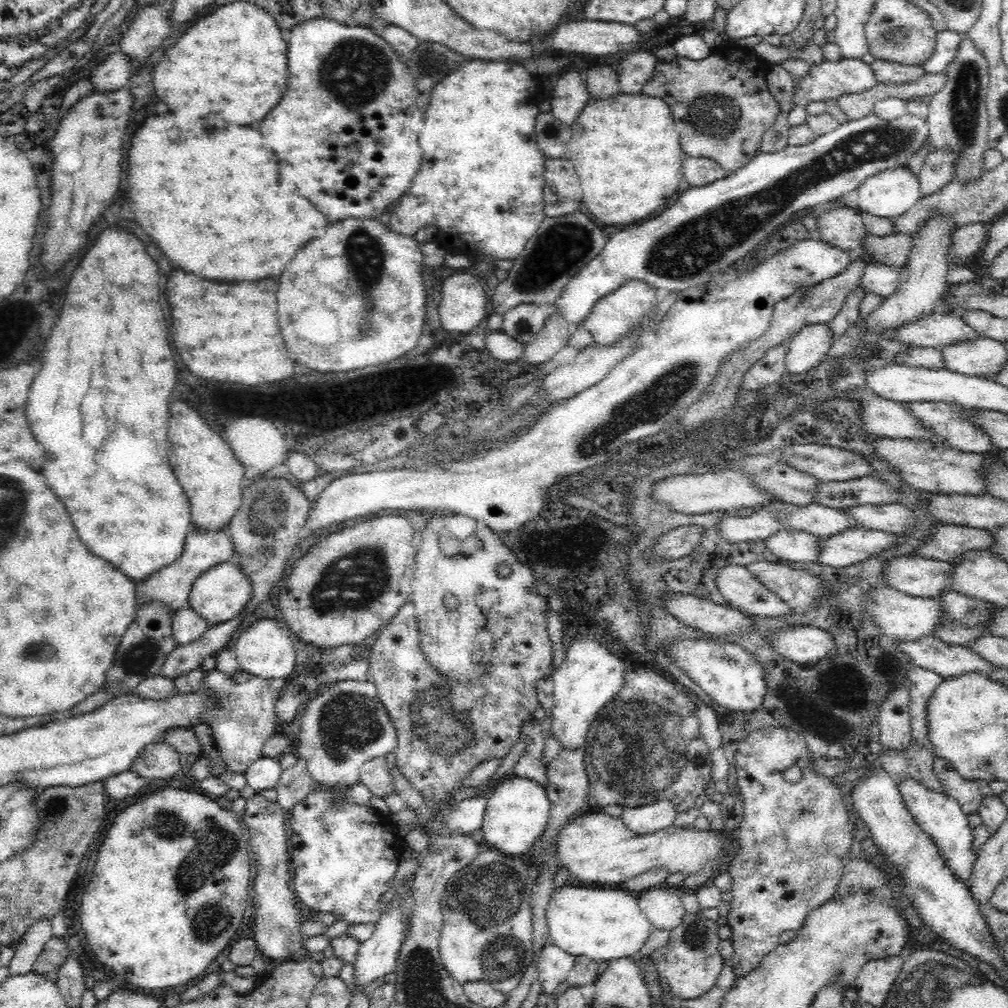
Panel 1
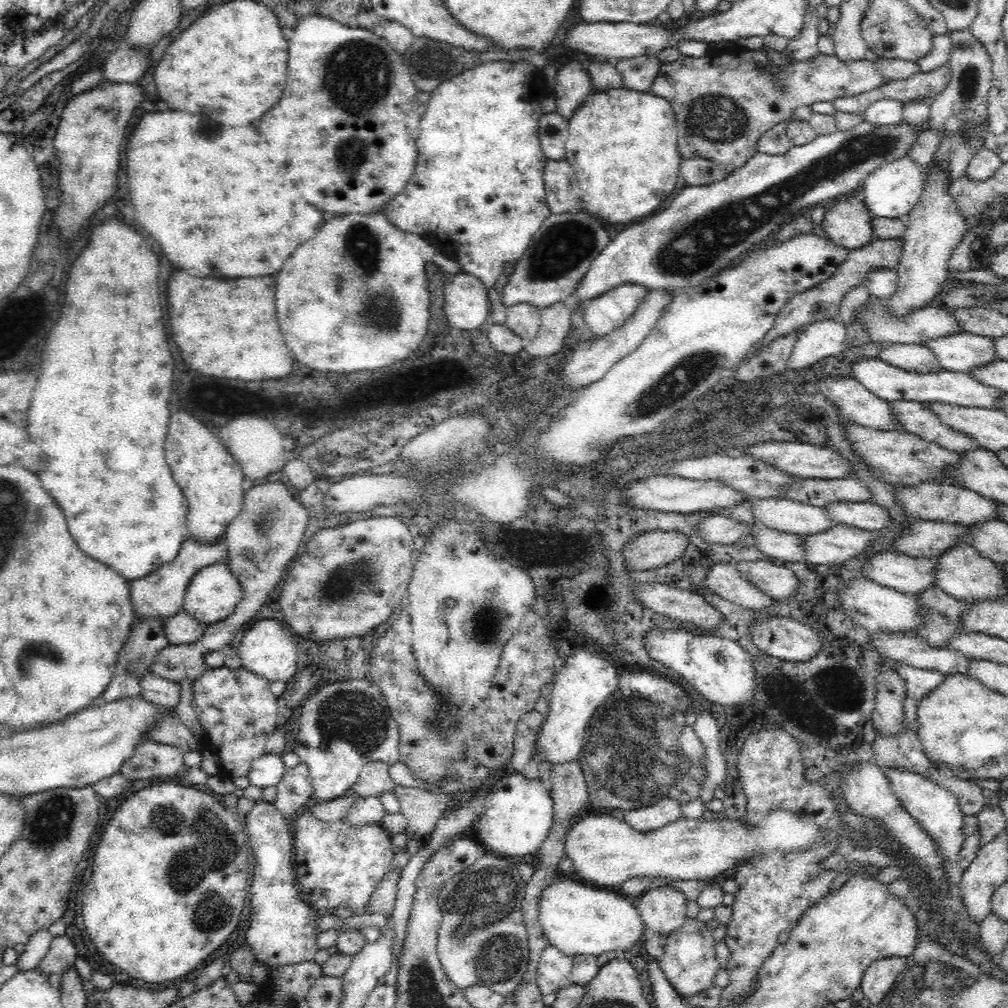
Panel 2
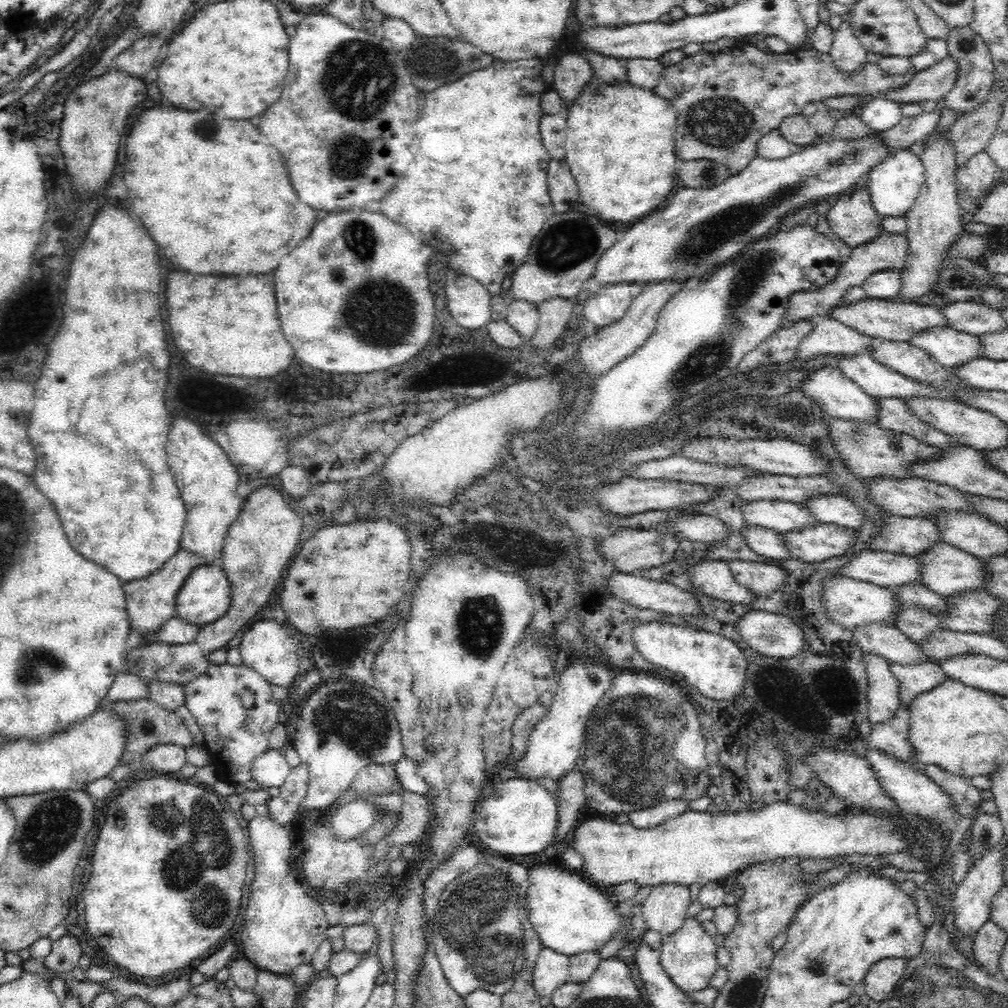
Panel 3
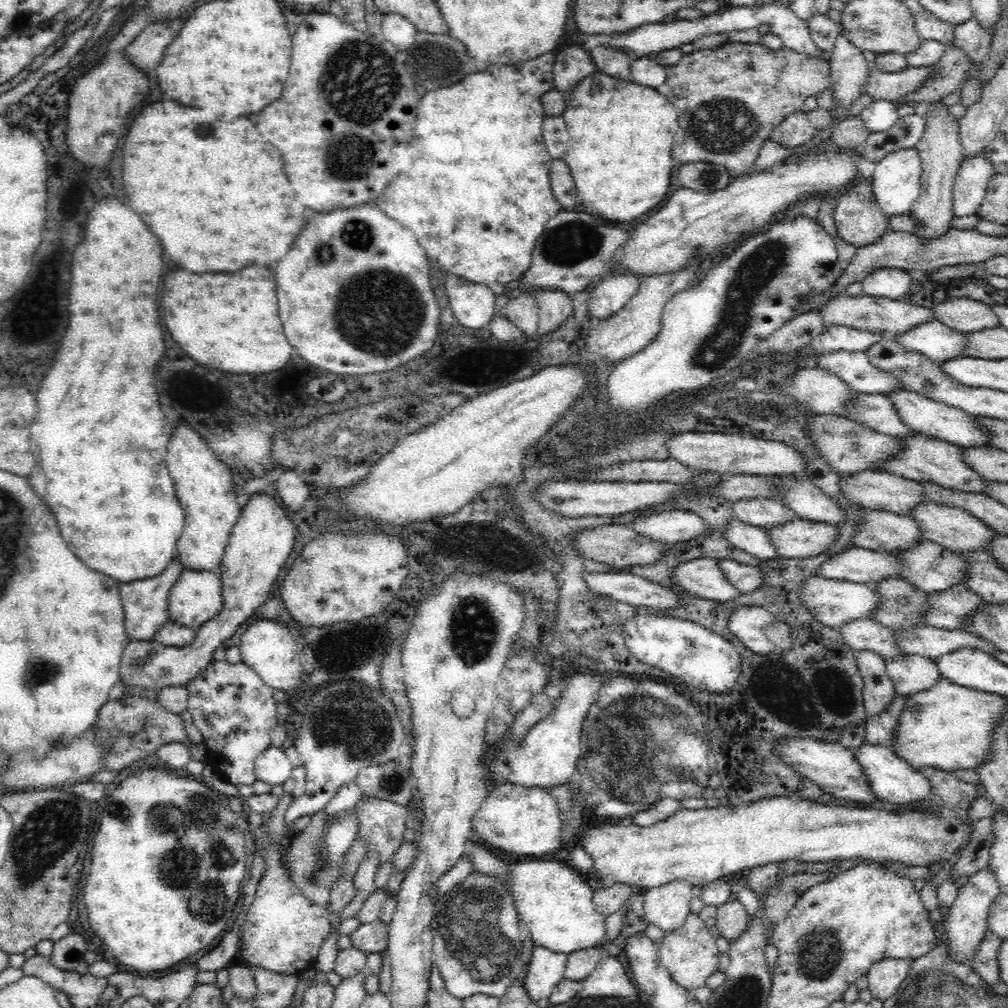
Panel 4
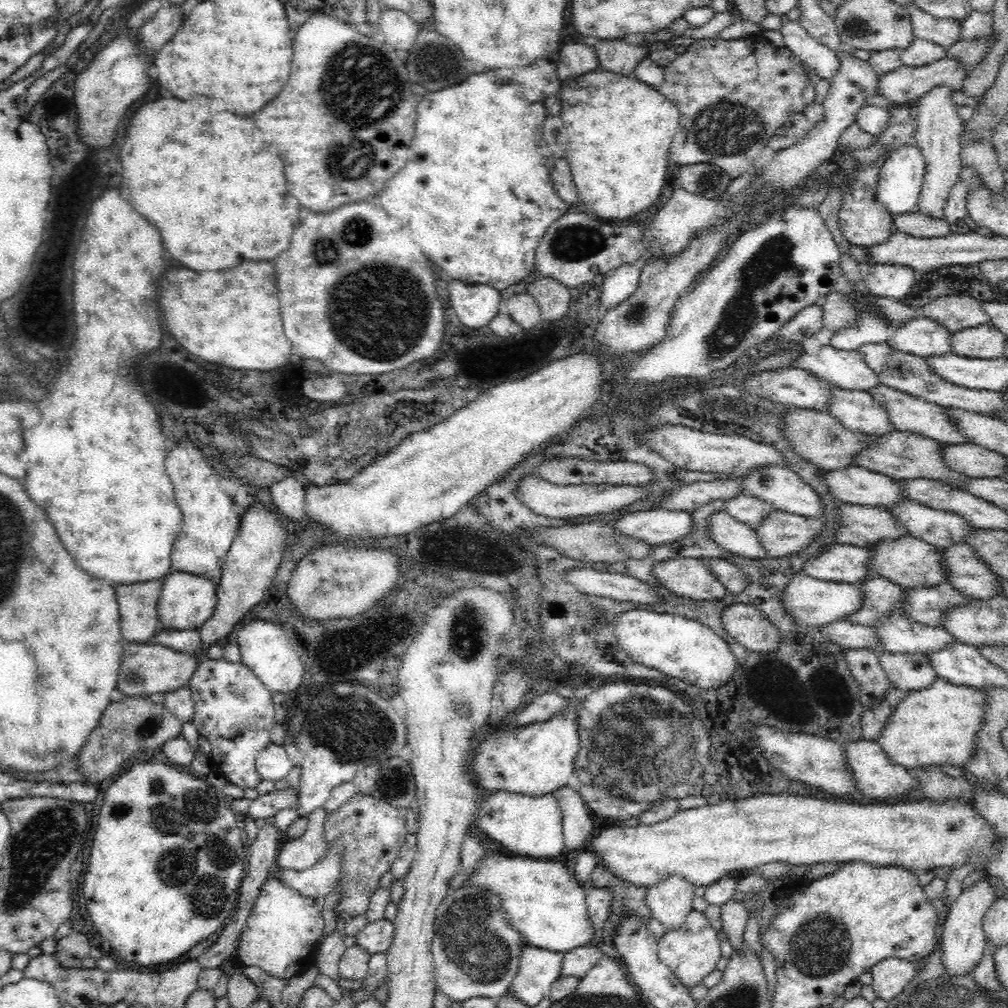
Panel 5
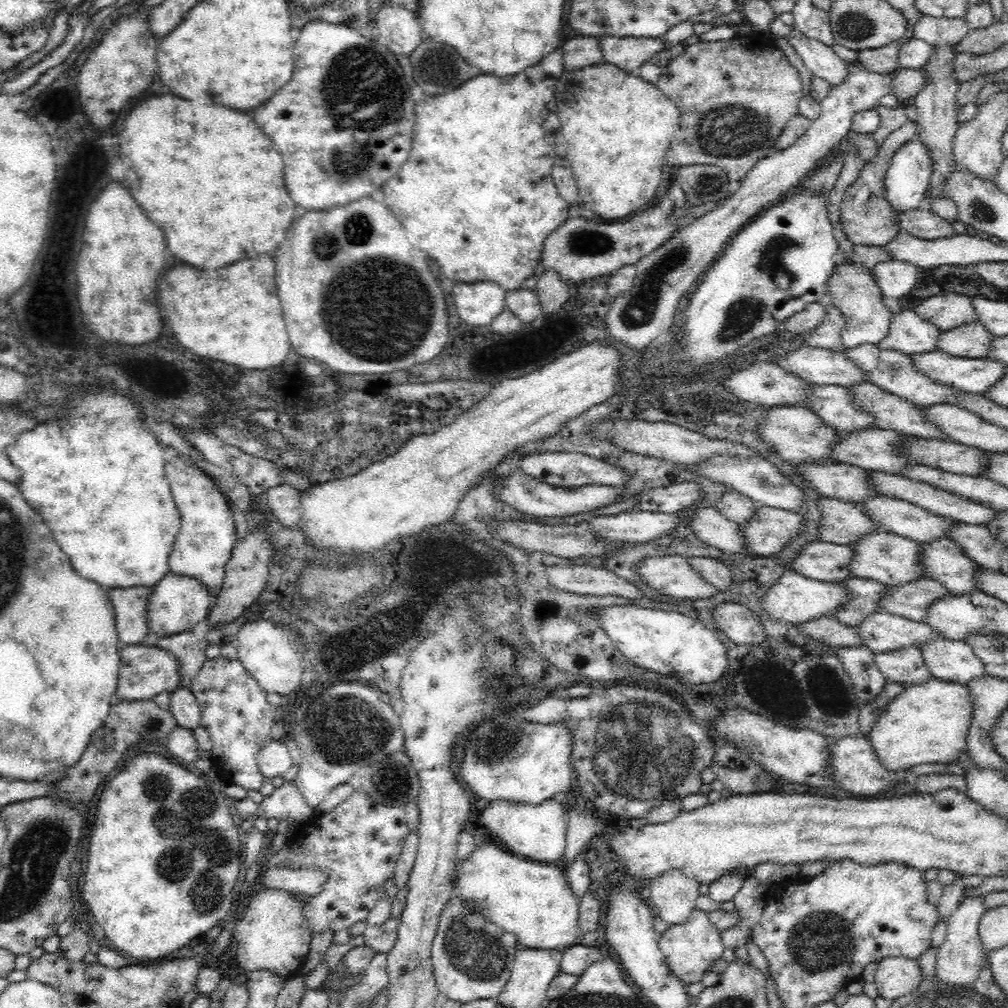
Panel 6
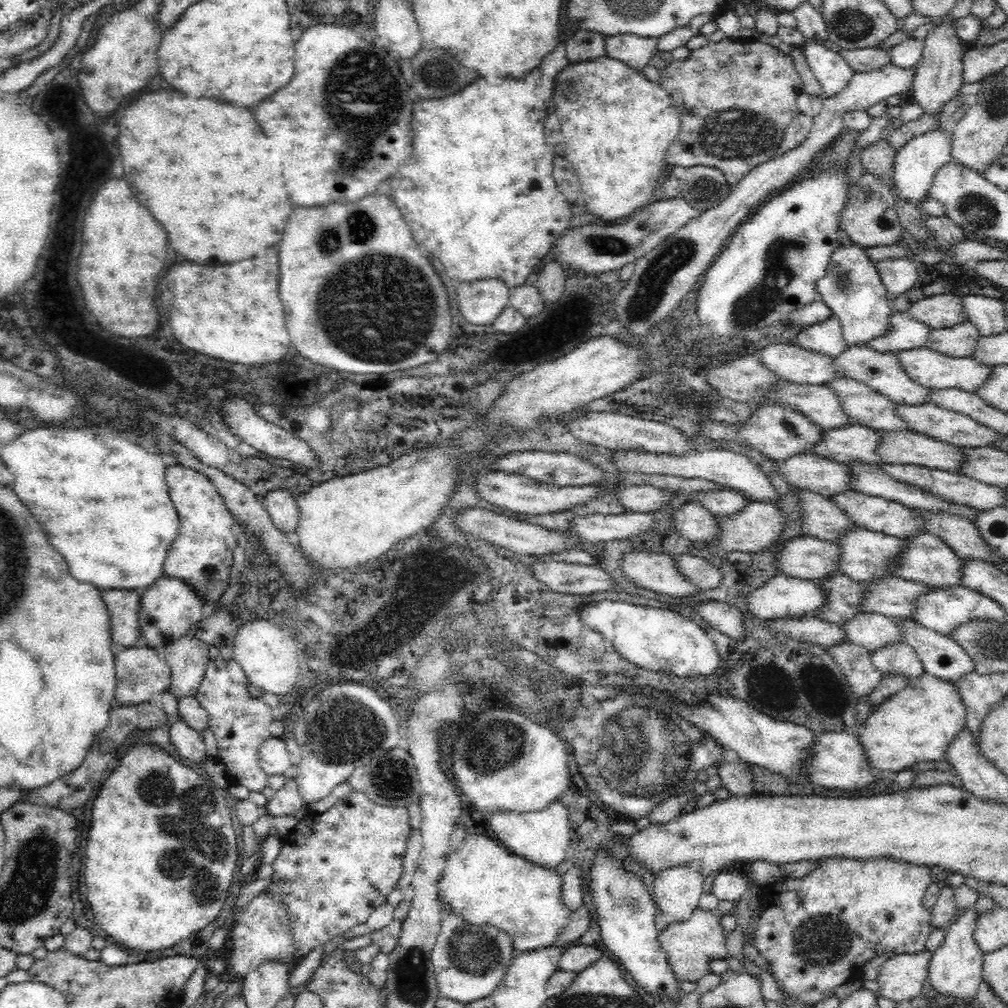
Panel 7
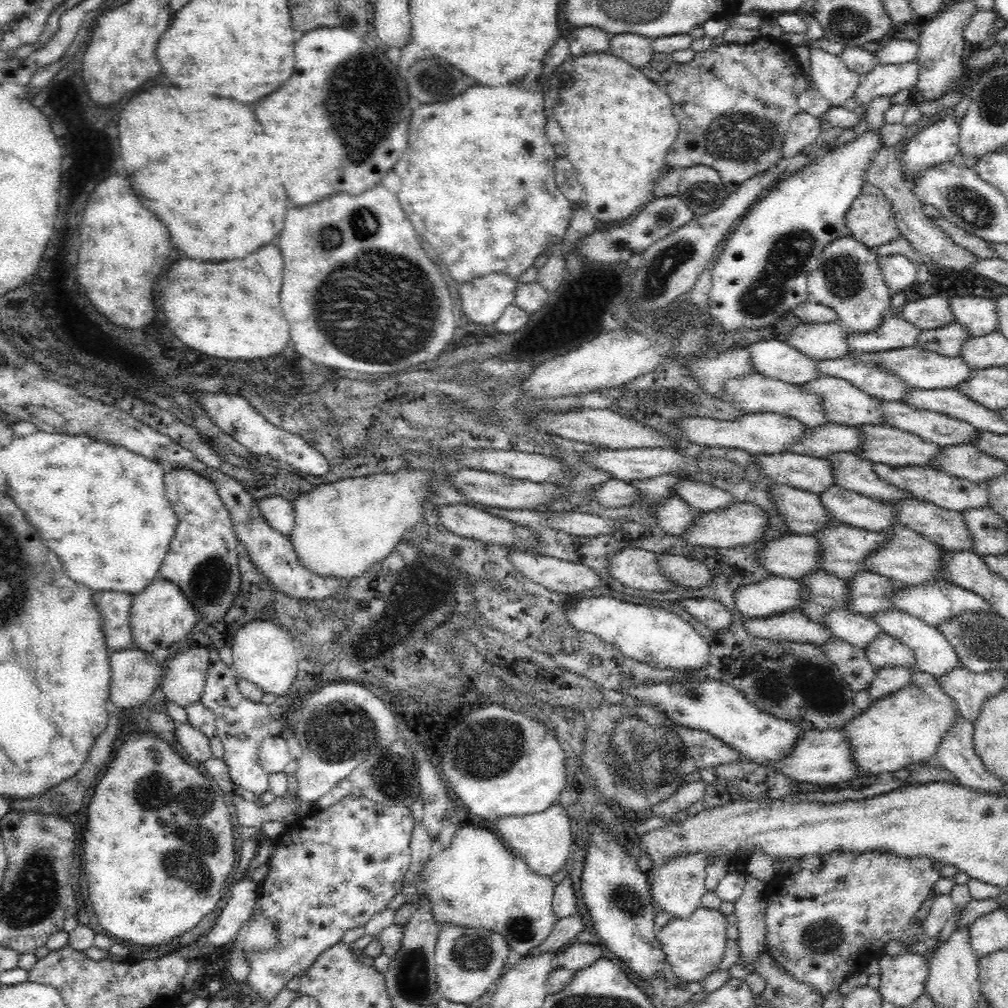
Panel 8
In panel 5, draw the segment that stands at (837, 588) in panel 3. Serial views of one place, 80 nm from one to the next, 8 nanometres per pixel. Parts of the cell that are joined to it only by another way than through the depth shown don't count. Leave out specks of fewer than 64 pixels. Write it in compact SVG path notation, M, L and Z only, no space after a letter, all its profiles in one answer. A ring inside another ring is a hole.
M803 571L796 572L781 597L786 615L794 617L794 621L811 627L824 626L834 620L845 619L859 610L863 603L863 590L858 584L836 583L835 581L816 580Z

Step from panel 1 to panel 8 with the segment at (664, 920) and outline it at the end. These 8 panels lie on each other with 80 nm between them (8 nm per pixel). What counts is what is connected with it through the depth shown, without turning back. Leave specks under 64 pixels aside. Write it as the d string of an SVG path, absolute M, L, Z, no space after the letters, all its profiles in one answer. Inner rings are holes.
M690 852L690 854L680 854L674 856L672 860L664 864L662 868L658 868L651 873L650 890L652 898L662 908L669 912L674 919L688 919L692 913L701 907L702 896L706 894L706 876L708 872L706 865L708 860L705 859L705 852Z

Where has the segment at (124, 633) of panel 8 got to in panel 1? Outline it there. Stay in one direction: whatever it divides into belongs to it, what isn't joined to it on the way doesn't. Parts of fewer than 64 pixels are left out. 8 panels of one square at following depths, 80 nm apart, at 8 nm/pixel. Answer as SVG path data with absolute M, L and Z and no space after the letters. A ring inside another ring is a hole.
M193 530L187 533L184 548L180 558L177 558L172 564L165 566L159 572L148 576L144 581L136 582L135 597L137 604L147 603L147 600L164 601L164 604L172 608L188 607L188 594L195 579L212 566L233 560L234 549L232 541L227 530L202 531Z

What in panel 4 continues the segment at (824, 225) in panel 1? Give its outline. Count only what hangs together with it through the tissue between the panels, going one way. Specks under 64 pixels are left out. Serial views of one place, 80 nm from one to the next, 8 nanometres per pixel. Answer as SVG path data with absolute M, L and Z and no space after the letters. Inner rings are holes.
M866 170L858 178L858 182L852 184L852 188L837 200L836 210L834 213L835 225L838 228L840 238L846 243L853 244L856 247L863 247L876 243L890 232L888 219L873 195L873 186L871 183L871 172Z

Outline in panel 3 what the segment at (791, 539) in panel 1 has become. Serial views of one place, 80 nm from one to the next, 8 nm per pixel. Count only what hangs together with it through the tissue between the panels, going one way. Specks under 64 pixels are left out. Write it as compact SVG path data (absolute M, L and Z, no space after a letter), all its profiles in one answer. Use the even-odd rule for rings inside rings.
M745 523L738 533L754 553L764 558L780 561L790 558L790 551L784 546L782 535L775 530Z

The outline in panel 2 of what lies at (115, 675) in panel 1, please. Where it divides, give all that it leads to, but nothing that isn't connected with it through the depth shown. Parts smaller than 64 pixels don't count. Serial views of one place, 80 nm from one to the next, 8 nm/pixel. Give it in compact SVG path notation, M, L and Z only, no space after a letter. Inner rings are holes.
M162 620L140 622L128 640L128 646L118 656L118 668L142 678L148 673L148 666L154 662L156 654L168 646Z

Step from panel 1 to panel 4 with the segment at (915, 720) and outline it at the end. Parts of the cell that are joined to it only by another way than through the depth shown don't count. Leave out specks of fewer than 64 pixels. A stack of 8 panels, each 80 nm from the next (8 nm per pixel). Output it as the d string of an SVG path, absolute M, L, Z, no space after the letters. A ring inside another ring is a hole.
M903 653L882 659L895 692L902 696L928 690L941 679L936 663L928 657Z

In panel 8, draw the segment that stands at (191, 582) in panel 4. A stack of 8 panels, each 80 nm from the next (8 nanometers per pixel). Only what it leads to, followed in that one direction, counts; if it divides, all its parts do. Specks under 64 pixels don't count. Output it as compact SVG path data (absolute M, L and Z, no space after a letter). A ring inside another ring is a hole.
M159 575L142 592L131 595L128 620L131 640L129 648L158 654L170 648L174 642L189 636L191 628L194 628L194 624L199 621L195 608L192 607L184 592L180 591L178 585L166 581Z

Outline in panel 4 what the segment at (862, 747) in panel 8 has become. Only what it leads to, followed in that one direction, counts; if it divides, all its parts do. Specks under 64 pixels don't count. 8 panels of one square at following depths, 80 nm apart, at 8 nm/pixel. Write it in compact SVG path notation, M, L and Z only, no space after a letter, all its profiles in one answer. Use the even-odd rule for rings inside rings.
M941 677L932 688L910 694L900 712L898 726L894 730L892 747L894 755L906 761L915 770L920 767L934 767L946 772L953 770L972 770L983 764L993 746L992 728L1000 722L1000 714L1004 711L1002 696L954 684Z

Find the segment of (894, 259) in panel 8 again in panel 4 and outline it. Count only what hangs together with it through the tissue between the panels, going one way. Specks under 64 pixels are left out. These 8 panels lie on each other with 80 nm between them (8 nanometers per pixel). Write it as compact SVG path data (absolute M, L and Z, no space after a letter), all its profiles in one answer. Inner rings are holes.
M894 267L876 268L861 280L863 292L868 296L897 300L909 291L912 278L908 271Z

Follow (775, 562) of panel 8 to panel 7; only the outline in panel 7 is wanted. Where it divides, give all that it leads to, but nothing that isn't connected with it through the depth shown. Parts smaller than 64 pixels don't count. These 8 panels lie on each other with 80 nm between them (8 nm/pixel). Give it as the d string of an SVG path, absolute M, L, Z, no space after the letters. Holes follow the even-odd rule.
M802 535L782 542L782 548L778 548L778 572L785 576L798 577L818 581L827 578L829 574L838 574L838 545L830 541L812 538Z

